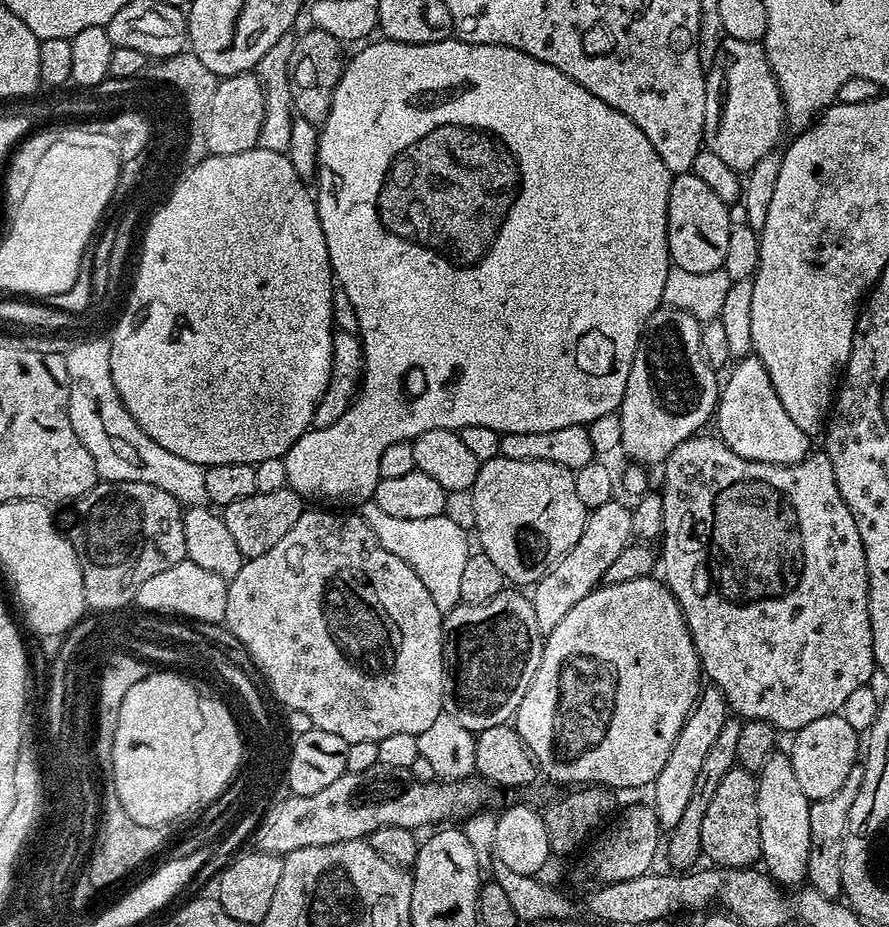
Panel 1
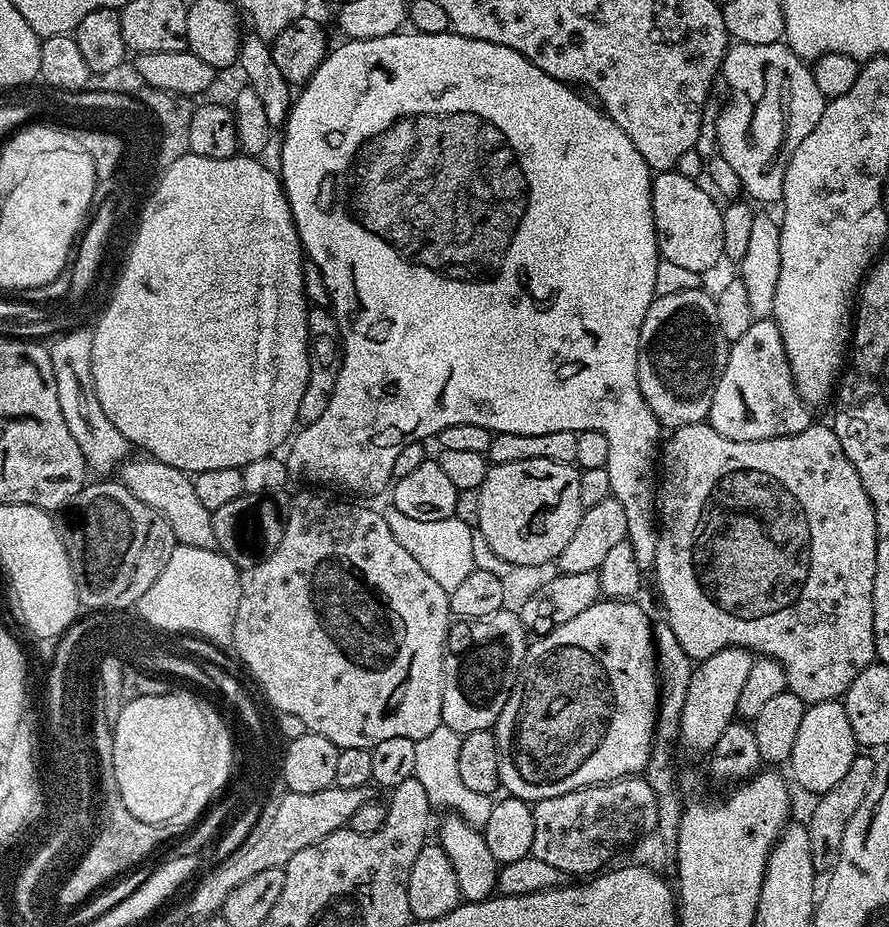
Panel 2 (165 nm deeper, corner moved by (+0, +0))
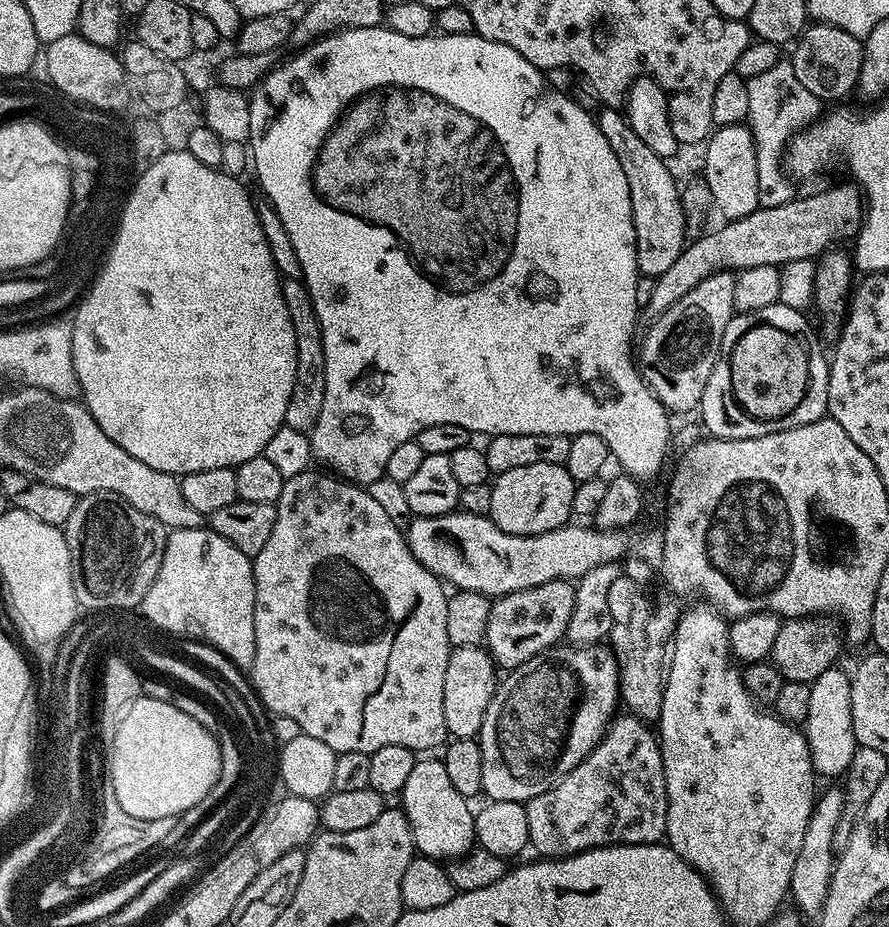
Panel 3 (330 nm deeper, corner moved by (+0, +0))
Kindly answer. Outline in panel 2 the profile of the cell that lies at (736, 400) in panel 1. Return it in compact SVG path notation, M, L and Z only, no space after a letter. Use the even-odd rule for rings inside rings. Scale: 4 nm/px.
M753 319L750 330L746 330L742 338L731 341L728 361L722 370L722 378L716 383L708 420L718 434L731 440L789 436L814 423L813 413L796 392L782 334L775 320Z

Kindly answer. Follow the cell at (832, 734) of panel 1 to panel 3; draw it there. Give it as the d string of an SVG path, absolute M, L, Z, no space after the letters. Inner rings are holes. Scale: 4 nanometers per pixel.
M840 666L827 668L810 684L810 714L806 714L802 731L808 739L808 749L812 759L812 769L817 777L843 777L850 766L850 758L854 758L856 749L856 735L854 734L854 718L850 706L850 690L852 677Z

